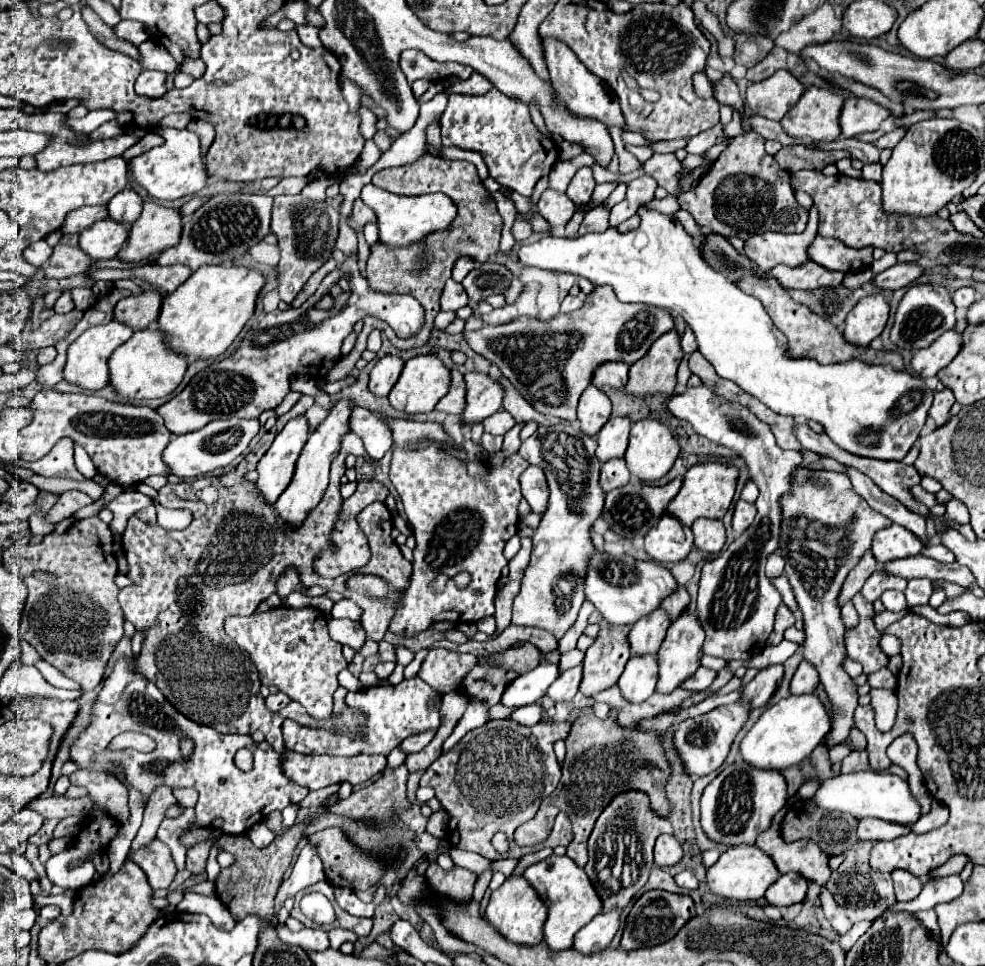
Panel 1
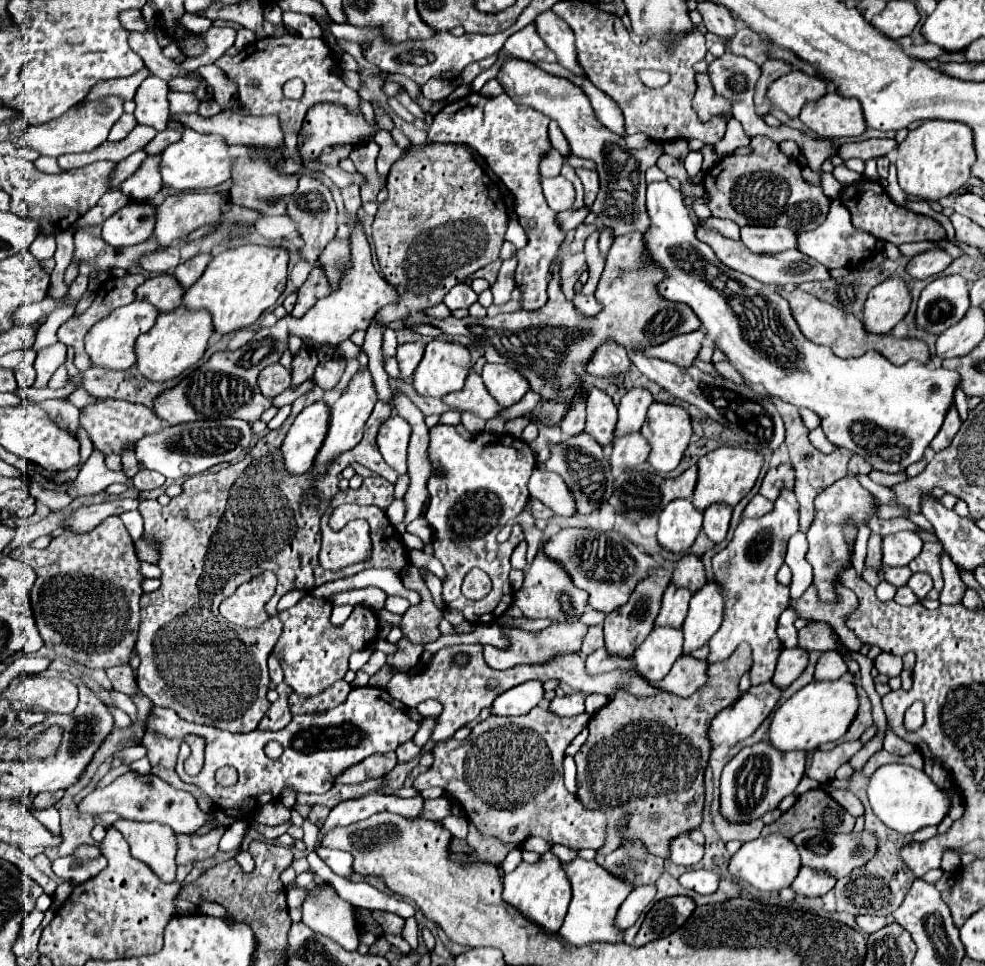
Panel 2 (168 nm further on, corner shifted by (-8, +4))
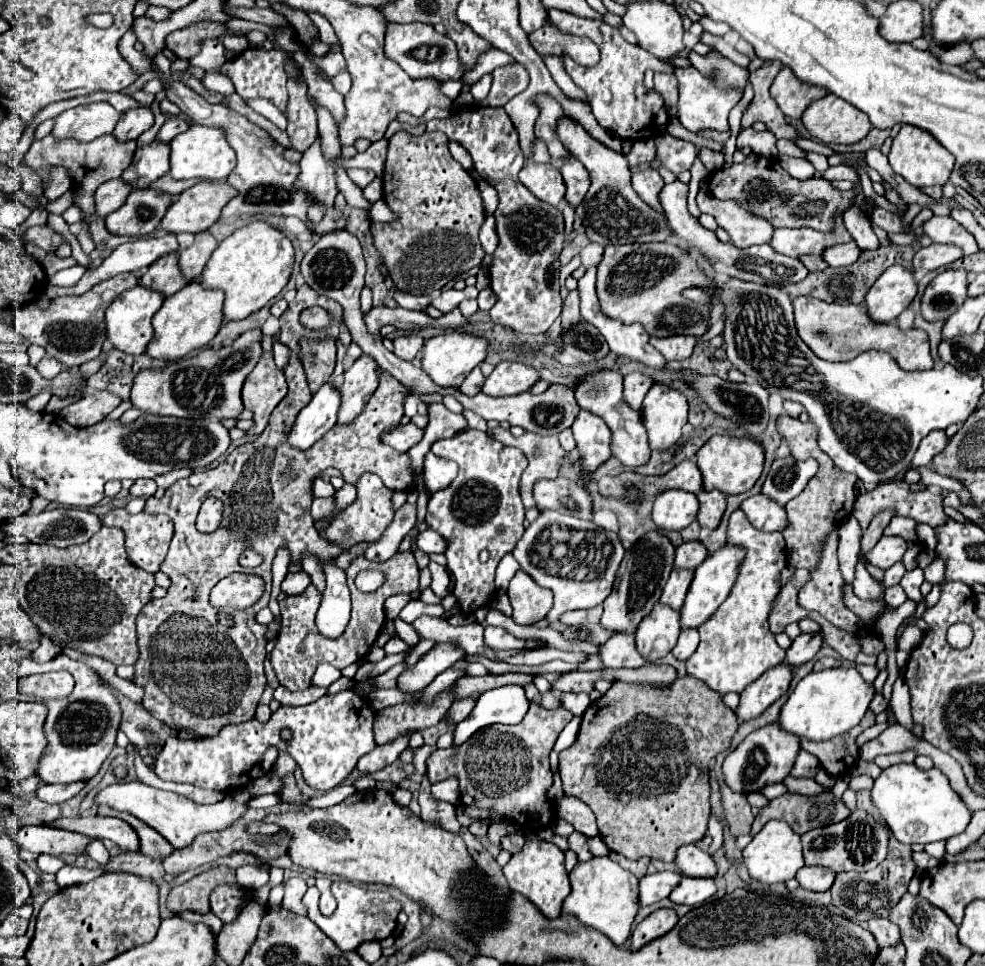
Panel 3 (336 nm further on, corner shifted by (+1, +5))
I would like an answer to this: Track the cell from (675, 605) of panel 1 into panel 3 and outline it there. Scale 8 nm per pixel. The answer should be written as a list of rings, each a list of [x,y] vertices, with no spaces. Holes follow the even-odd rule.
[[[690,540],[690,542],[682,542],[678,548],[676,548],[676,562],[674,566],[676,568],[698,568],[704,558],[708,556],[706,552],[706,546],[700,542],[700,540]]]

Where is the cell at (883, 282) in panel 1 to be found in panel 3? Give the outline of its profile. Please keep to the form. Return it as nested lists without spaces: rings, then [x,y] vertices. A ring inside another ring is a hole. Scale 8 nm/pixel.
[[[930,244],[926,248],[920,248],[914,256],[914,268],[924,268],[924,270],[936,270],[942,266],[948,266],[956,260],[960,260],[962,248],[954,244]]]

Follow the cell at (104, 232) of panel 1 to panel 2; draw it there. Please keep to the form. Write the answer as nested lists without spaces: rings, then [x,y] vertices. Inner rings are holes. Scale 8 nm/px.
[[[129,203],[103,223],[103,241],[111,247],[129,247],[145,241],[153,233],[155,205]]]

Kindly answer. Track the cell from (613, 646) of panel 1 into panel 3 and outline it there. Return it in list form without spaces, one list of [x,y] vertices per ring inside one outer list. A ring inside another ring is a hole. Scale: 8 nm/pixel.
[[[648,532],[626,552],[618,568],[618,578],[614,580],[614,588],[610,596],[604,600],[604,614],[600,620],[604,628],[612,628],[620,634],[632,634],[636,630],[640,620],[660,600],[662,588],[674,568],[674,550],[676,548],[668,540],[668,536],[660,532]]]

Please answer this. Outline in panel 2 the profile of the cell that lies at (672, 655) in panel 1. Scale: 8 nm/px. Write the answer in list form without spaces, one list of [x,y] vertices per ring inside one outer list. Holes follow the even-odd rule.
[[[711,581],[691,597],[689,613],[681,627],[685,637],[683,655],[691,655],[695,649],[707,645],[713,633],[721,627],[721,615],[723,615],[721,587]]]

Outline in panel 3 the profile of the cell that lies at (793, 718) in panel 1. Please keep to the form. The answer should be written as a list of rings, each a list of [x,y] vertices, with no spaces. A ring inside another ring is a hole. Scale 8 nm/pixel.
[[[852,664],[822,672],[810,672],[798,682],[788,702],[784,704],[780,712],[780,726],[800,738],[810,738],[818,742],[830,740],[834,736],[846,734],[862,720],[862,716],[870,708],[874,694],[874,686],[868,684]]]

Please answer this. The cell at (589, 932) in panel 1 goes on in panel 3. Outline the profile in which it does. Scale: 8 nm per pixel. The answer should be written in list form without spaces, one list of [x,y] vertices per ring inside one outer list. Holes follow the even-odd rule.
[[[674,870],[640,878],[640,906],[648,906],[668,898],[670,892],[678,886],[678,880],[682,880],[682,874]]]

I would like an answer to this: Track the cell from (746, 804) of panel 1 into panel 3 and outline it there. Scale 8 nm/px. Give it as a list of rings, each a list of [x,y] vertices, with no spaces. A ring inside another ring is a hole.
[[[772,722],[760,730],[754,730],[734,752],[728,754],[722,766],[726,784],[738,792],[748,792],[748,790],[760,790],[774,782],[782,782],[790,774],[798,752],[800,752],[800,740],[790,736],[788,732],[782,732],[782,728],[778,728],[778,722]]]

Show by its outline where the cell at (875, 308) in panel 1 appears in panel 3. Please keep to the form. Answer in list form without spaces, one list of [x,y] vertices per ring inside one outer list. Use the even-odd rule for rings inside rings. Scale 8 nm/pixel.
[[[894,264],[890,266],[866,294],[866,310],[874,322],[886,324],[896,320],[918,294],[918,284],[912,270]]]

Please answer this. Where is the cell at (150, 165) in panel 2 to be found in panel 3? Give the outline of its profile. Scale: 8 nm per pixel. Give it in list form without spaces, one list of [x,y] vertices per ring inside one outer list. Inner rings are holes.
[[[154,140],[142,148],[136,148],[134,162],[124,170],[122,178],[134,188],[148,188],[154,180],[164,176],[170,168],[170,144]]]

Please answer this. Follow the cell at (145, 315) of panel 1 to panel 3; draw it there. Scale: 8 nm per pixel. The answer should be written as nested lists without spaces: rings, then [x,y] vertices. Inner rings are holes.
[[[172,252],[170,256],[158,258],[148,268],[148,272],[140,278],[140,286],[154,288],[166,296],[172,296],[174,292],[184,288],[186,282],[188,280],[182,276],[182,272],[178,268],[178,252]]]

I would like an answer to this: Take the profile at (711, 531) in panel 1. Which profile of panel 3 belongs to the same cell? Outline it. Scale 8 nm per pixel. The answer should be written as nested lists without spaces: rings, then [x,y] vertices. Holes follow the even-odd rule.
[[[710,490],[710,492],[700,492],[698,500],[700,500],[700,510],[698,510],[700,526],[714,530],[724,516],[726,496],[718,490]]]

